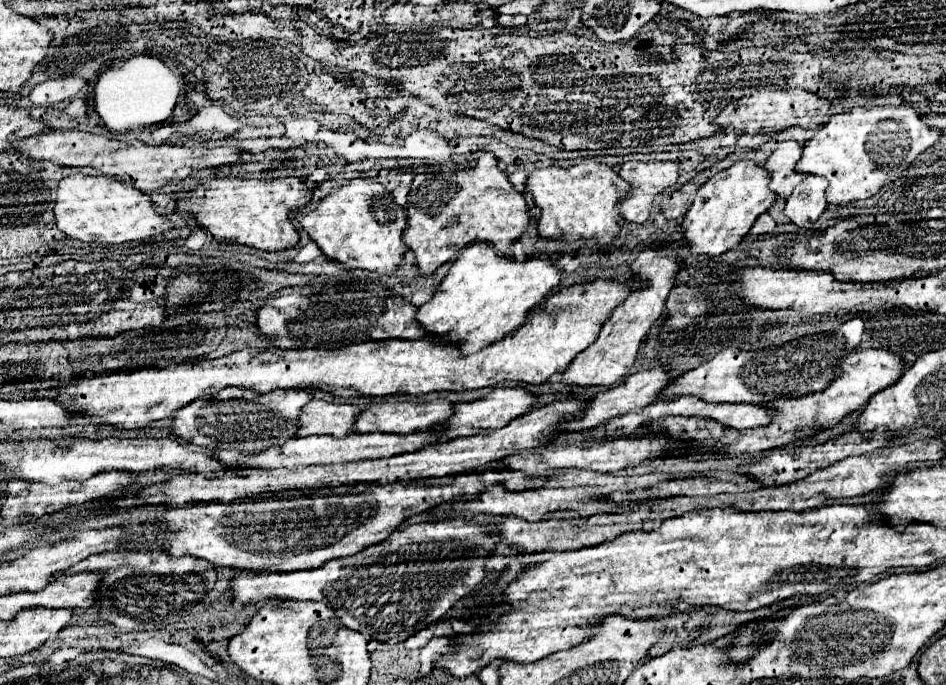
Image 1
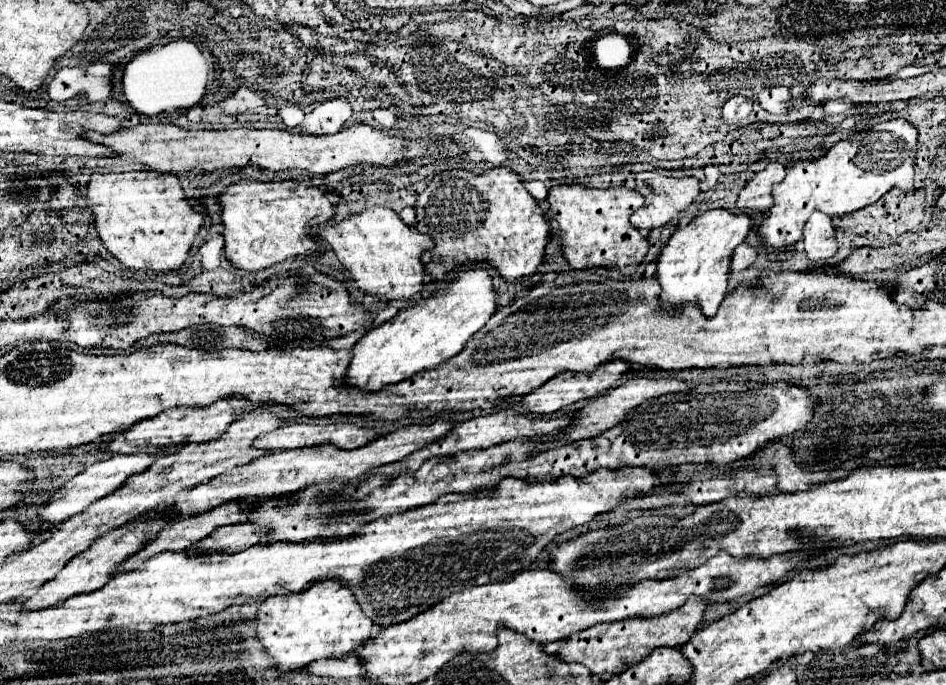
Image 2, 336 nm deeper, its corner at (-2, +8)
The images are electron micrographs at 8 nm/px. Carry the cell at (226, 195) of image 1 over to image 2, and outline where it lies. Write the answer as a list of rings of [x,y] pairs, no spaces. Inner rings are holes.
[[[239,182],[219,196],[219,204],[225,226],[225,256],[235,268],[249,272],[295,256],[323,252],[321,244],[313,240],[311,228],[335,216],[335,206],[321,188],[299,182]]]

